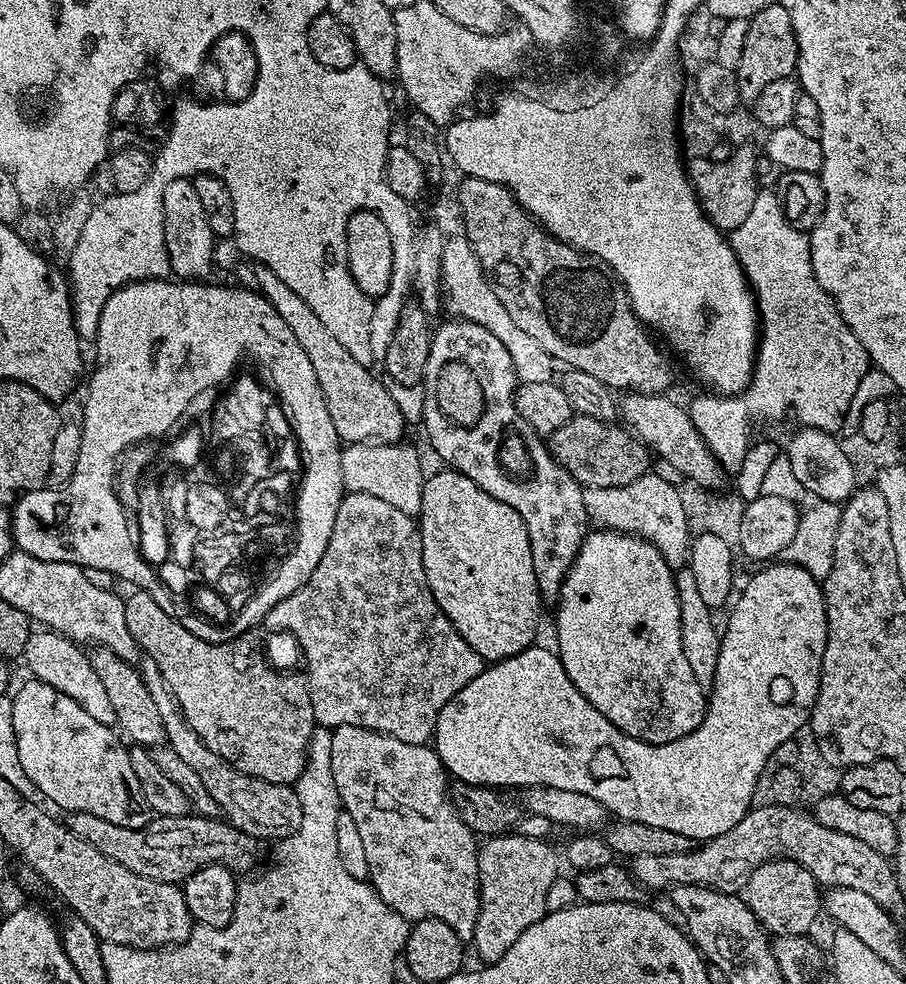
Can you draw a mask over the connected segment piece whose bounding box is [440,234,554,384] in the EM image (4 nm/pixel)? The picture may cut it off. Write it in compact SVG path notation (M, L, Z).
M462 234L449 235L444 241L440 266L440 290L443 307L445 309L448 307L453 317L469 320L478 326L486 326L486 330L490 330L490 334L494 334L494 338L498 338L498 342L506 346L506 351L516 367L516 379L520 384L553 382L552 356L546 354L546 350L542 350L542 346L538 346L538 342L534 342L530 334L526 334L511 320L506 306L498 302L498 294L494 294L490 282L485 278L470 242Z

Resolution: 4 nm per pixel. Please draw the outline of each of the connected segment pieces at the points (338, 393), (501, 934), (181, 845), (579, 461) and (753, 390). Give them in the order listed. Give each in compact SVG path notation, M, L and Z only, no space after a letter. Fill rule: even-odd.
M263 266L257 267L255 287L282 314L286 326L294 330L294 338L302 342L302 350L310 357L314 365L314 375L318 378L318 386L322 386L322 394L326 398L326 410L330 410L330 418L334 421L334 430L338 430L341 441L345 445L375 442L377 444L394 444L405 439L404 412L396 405L396 400L384 389L383 379L375 380L368 373L369 369L350 354L326 326L322 326L318 314L274 274L274 270Z
M505 834L485 839L479 845L476 857L480 879L480 913L470 944L476 947L481 961L491 962L502 958L502 954L506 954L506 950L518 942L522 930L534 926L534 922L541 920L548 911L546 893L550 891L550 882L554 882L558 875L558 852L548 844L543 839Z
M73 812L67 817L66 823L71 832L78 834L78 838L86 838L86 842L90 842L94 850L102 850L106 858L114 858L114 862L126 866L126 870L134 870L134 874L167 884L183 885L190 874L211 864L221 864L237 874L251 873L257 867L256 859L262 848L261 841L256 837L247 836L223 819L195 814L156 816L149 819L146 826L127 828L114 826L114 822L98 818L98 814Z
M573 415L566 426L558 426L554 434L546 437L552 457L578 483L581 488L617 488L649 475L653 453L629 431L616 422Z
M760 190L754 201L754 208L750 221L750 229L752 228L752 268L750 264L750 287L754 293L756 307L758 309L758 347L756 350L756 369L752 372L752 380L748 383L747 388L743 392L735 396L725 396L723 394L704 394L708 396L696 396L692 400L692 405L687 405L689 418L693 420L694 426L697 427L698 433L706 442L706 446L710 448L717 458L717 462L724 470L735 474L739 470L739 464L746 457L746 452L750 445L750 437L752 432L752 423L755 420L780 420L783 416L792 415L797 420L797 425L805 428L817 428L823 432L839 433L839 428L844 424L844 415L854 408L854 394L858 394L858 382L862 382L862 378L868 373L870 361L868 352L862 346L862 342L853 332L848 329L844 319L840 317L840 312L836 308L832 297L826 294L826 290L822 290L822 286L818 286L818 278L814 274L814 266L812 265L812 242L805 233L799 232L796 227L784 216L782 210L782 202L775 191Z

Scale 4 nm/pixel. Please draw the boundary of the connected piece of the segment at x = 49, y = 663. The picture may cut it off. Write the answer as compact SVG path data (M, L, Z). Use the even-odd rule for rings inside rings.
M36 630L26 642L26 650L22 657L28 663L31 675L37 680L46 682L46 686L54 686L62 694L74 698L90 718L109 726L116 724L114 705L111 704L106 689L102 686L102 678L94 671L91 655L74 640L67 640L60 632Z

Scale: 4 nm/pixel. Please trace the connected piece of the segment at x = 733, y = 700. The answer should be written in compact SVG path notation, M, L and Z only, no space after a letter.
M772 562L764 568L761 572L756 572L748 580L748 585L739 592L735 597L734 603L731 605L732 613L728 616L728 625L723 625L722 635L720 637L720 653L718 654L718 670L714 670L714 682L712 683L710 689L710 695L706 700L706 711L702 722L698 727L695 728L690 734L686 734L682 738L678 738L674 742L666 742L665 744L647 744L641 740L635 740L630 738L622 730L618 730L618 726L614 726L604 717L602 714L598 714L598 710L594 710L594 706L590 706L590 702L586 702L586 698L582 698L582 694L574 686L574 682L570 682L570 678L566 674L566 670L562 666L559 655L551 647L539 648L539 646L533 646L522 650L518 654L514 654L510 658L505 660L497 660L495 662L489 663L485 667L484 671L478 674L478 678L474 678L474 682L466 682L466 686L462 686L462 690L458 690L458 694L454 694L454 698L450 698L450 702L446 702L446 706L442 706L442 714L438 714L438 722L436 723L436 731L434 733L434 747L438 758L444 764L444 770L448 773L449 777L455 778L461 784L478 784L481 788L494 788L497 790L508 790L504 788L517 788L517 790L523 790L526 788L533 788L541 784L542 786L554 786L558 790L575 790L577 794L586 794L589 798L598 798L598 802L602 802L602 806L606 811L615 817L616 820L629 820L630 822L646 822L646 826L659 826L666 830L674 830L674 834L686 834L686 838L690 838L693 842L703 842L714 838L718 834L726 834L726 830L730 830L730 826L738 826L738 822L742 822L744 815L748 813L749 808L753 807L754 800L752 800L752 795L756 792L756 783L761 780L765 775L764 767L770 764L772 755L782 744L786 742L790 737L795 737L797 735L799 728L809 723L810 717L812 715L812 707L816 701L816 695L818 694L818 686L820 685L820 667L822 666L822 654L826 650L826 638L828 637L828 615L824 609L824 589L822 587L821 581L815 580L814 577L805 570L805 568L795 562L789 562L789 564L780 564L781 562Z

